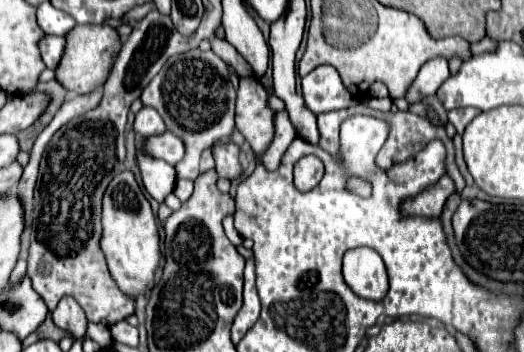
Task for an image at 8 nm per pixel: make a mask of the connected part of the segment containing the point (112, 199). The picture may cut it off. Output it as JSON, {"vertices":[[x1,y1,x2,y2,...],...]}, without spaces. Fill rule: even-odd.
{"vertices":[[132,171,118,173,104,193,104,209,102,209,102,251,106,255,108,269,118,283,118,287,138,297,140,293,148,293,154,281,154,269,160,263,160,237,156,217,152,215,150,203,144,197,140,185,134,179]]}

